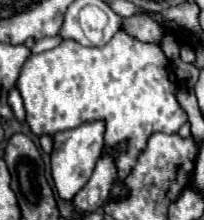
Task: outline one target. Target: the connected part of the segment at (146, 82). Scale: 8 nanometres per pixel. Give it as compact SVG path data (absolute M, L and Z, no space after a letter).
M122 30L102 48L62 40L56 48L30 56L16 86L26 106L26 122L36 136L70 130L82 122L106 120L106 148L116 152L120 180L134 168L136 156L152 132L176 134L188 122L176 100L176 74L160 46L132 40Z

